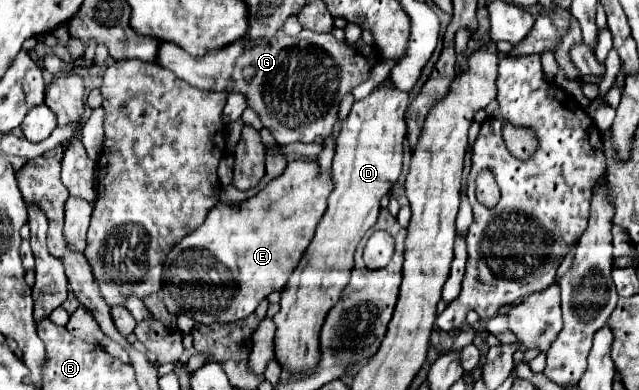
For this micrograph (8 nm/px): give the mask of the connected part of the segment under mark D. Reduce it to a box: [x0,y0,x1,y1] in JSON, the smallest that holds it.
[273,84,409,370]

